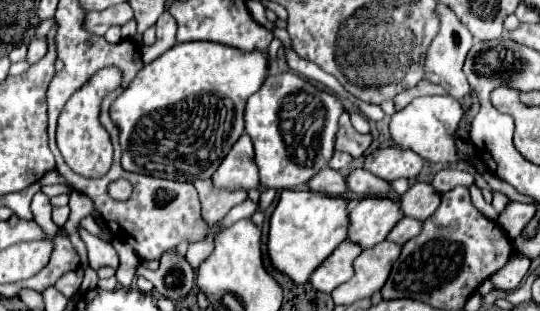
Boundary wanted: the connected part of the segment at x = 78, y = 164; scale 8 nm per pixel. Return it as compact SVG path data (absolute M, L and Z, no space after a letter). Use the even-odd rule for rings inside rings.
M106 66L106 70L98 70L82 90L76 90L72 98L66 102L62 108L62 114L58 118L58 148L66 160L66 164L76 172L86 178L102 178L106 170L110 170L113 163L113 146L110 140L110 134L106 128L98 122L98 110L102 104L102 98L116 90L122 84L122 72L114 70L114 66Z

